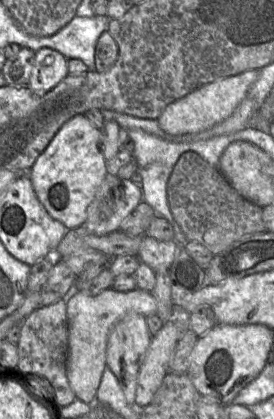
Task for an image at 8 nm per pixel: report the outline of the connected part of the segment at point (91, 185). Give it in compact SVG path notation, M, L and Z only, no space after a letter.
M78 114L62 125L46 149L27 172L40 203L48 214L65 225L68 230L80 228L87 218L87 210L107 176L106 160L101 148L101 130Z

